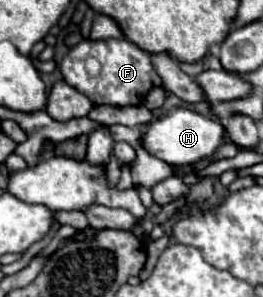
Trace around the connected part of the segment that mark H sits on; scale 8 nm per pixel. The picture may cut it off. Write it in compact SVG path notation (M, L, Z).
M179 107L165 115L163 119L155 119L149 123L149 131L143 137L143 147L159 157L161 161L169 165L191 165L197 161L211 161L215 157L215 151L227 143L227 131L223 129L221 123L195 113L191 109Z

